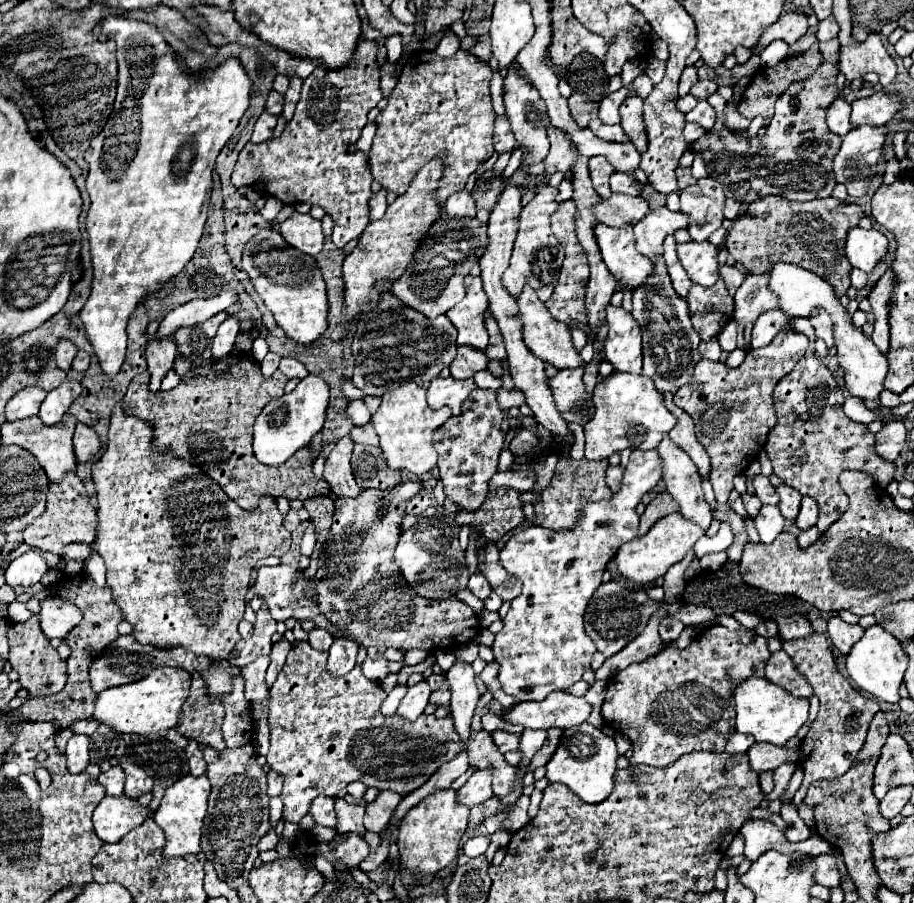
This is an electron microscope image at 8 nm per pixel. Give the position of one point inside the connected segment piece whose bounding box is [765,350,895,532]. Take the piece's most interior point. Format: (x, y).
(813, 442)

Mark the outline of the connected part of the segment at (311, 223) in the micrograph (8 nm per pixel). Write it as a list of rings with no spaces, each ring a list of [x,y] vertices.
[[[295,212],[291,218],[287,218],[283,224],[279,224],[279,232],[287,240],[289,246],[295,246],[297,250],[317,256],[323,248],[323,232],[321,222],[311,218],[309,214]]]

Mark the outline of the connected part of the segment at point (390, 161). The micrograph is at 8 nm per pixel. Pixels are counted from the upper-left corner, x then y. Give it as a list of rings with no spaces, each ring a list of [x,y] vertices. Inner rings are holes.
[[[457,50],[449,58],[441,58],[435,52],[421,52],[419,60],[413,60],[413,64],[405,64],[397,86],[389,94],[389,104],[379,112],[375,124],[377,134],[373,138],[373,146],[369,152],[369,164],[373,178],[387,190],[393,190],[395,194],[403,194],[415,176],[415,172],[433,158],[433,154],[439,154],[441,150],[447,150],[447,176],[441,178],[437,200],[443,206],[447,196],[453,192],[459,192],[465,188],[465,182],[471,172],[475,172],[477,164],[487,160],[493,154],[493,120],[495,110],[491,104],[489,94],[489,82],[491,82],[491,66],[489,62],[479,60],[471,52]]]

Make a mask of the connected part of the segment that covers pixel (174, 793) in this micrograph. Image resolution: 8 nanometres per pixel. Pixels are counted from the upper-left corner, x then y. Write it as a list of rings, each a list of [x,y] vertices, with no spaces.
[[[183,776],[169,788],[165,788],[161,806],[153,814],[155,824],[159,824],[165,832],[165,858],[171,856],[185,856],[185,854],[197,854],[199,852],[199,838],[201,838],[201,826],[203,818],[207,814],[207,798],[209,798],[211,784],[205,776]]]

